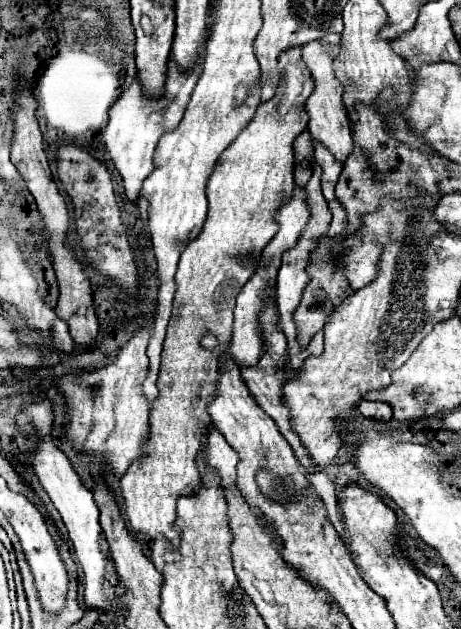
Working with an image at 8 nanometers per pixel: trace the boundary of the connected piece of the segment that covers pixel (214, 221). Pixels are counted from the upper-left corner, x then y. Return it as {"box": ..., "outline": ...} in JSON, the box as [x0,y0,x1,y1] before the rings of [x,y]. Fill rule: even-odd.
{"box":[120,49,314,551],"outline":[[[300,49],[286,51],[278,59],[278,67],[282,71],[282,83],[278,85],[278,95],[270,99],[270,103],[258,105],[254,119],[220,155],[218,167],[208,179],[208,185],[206,185],[208,217],[202,227],[202,235],[194,239],[194,243],[190,243],[182,251],[182,257],[178,263],[174,307],[172,307],[172,317],[168,323],[168,333],[164,339],[162,365],[158,375],[160,399],[158,403],[154,403],[154,411],[150,411],[150,437],[146,443],[148,455],[146,459],[134,463],[134,467],[130,467],[130,471],[126,471],[126,475],[120,479],[120,491],[124,497],[124,509],[126,509],[130,531],[134,535],[146,535],[152,541],[158,535],[162,535],[168,539],[174,551],[180,549],[180,529],[176,527],[176,503],[180,497],[194,495],[194,491],[198,491],[200,487],[200,471],[196,465],[196,455],[200,451],[204,431],[210,425],[210,415],[206,415],[206,395],[214,395],[214,383],[218,381],[218,355],[226,351],[232,337],[232,313],[236,307],[236,297],[240,295],[246,281],[254,275],[250,267],[238,267],[238,263],[234,263],[234,255],[246,255],[246,251],[254,251],[254,255],[260,255],[262,249],[270,243],[270,239],[278,233],[278,223],[274,217],[278,209],[288,199],[292,199],[292,191],[294,191],[292,143],[308,127],[308,113],[304,103],[310,97],[314,83],[312,83],[308,67],[302,61]],[[206,331],[218,337],[220,341],[218,351],[206,351],[200,347],[200,339],[204,337]]]}

